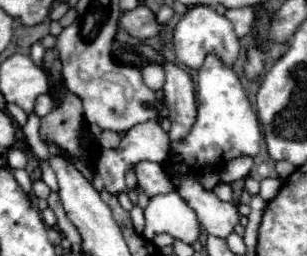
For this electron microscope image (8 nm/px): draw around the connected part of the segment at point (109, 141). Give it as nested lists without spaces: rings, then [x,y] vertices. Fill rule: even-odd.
[[[103,131],[101,133],[101,147],[105,147],[105,149],[117,149],[119,143],[121,143],[121,137],[117,133],[113,133],[113,131]]]

